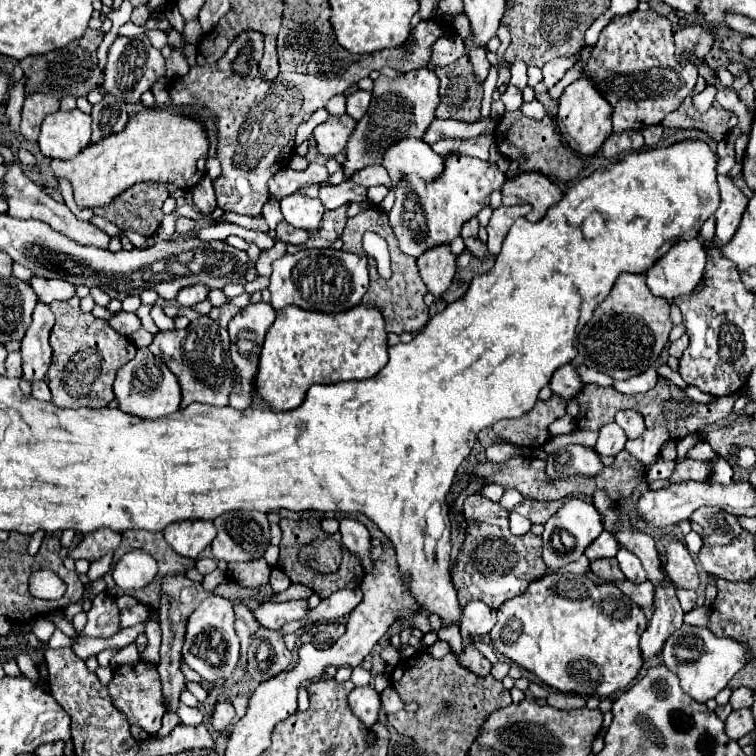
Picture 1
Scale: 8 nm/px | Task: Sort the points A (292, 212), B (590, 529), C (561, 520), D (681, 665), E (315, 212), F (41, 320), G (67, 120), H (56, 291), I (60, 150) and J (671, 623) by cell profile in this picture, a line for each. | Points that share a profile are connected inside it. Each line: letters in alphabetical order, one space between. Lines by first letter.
A E
B C
D
F
G I
H
J

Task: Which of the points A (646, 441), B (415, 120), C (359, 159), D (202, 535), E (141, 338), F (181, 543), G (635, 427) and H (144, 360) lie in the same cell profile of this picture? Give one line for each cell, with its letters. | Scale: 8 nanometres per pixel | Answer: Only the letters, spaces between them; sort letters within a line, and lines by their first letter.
A
B C
D F
E
G
H

